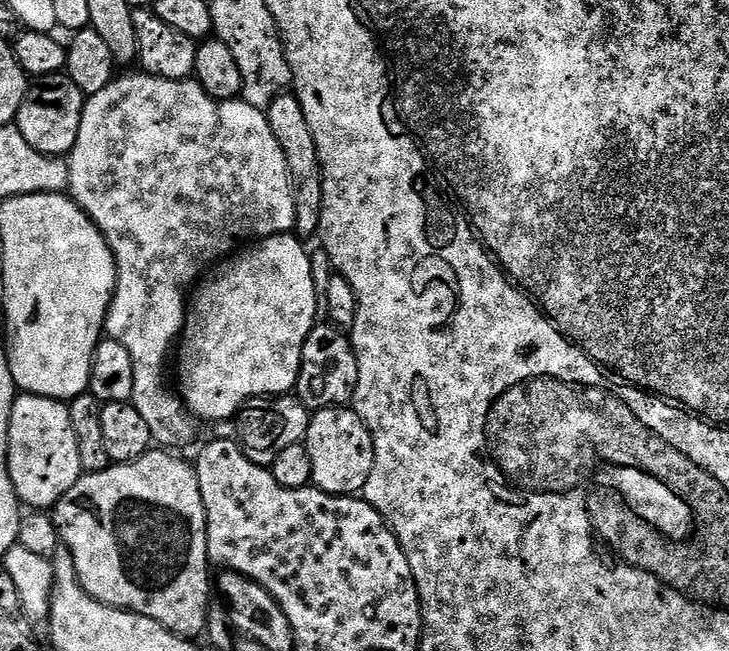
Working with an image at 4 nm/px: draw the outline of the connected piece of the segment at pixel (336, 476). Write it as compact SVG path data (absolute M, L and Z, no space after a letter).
M351 406L317 408L308 421L303 445L310 454L312 484L331 496L354 496L363 493L366 478L374 470L374 442L366 422Z

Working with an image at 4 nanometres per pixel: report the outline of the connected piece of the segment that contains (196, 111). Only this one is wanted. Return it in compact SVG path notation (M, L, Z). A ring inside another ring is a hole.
M143 70L135 71L128 72L125 76L117 75L106 86L106 90L98 90L98 94L85 99L82 126L78 126L78 142L74 142L67 157L67 191L76 205L98 226L116 259L116 294L108 307L104 330L107 339L117 340L119 344L126 346L126 350L130 350L130 362L134 362L134 394L130 402L150 425L150 434L157 445L168 450L180 450L176 448L190 443L195 438L198 420L188 411L183 399L173 389L172 393L164 385L164 359L171 348L173 351L181 332L184 331L184 313L190 299L190 289L217 261L233 251L232 244L239 245L241 242L255 242L265 236L291 233L296 226L296 203L286 154L282 154L282 146L278 146L278 138L274 138L274 130L270 130L270 122L263 111L248 105L241 98L215 100L213 96L206 94L206 90L194 78L171 80L152 76Z

